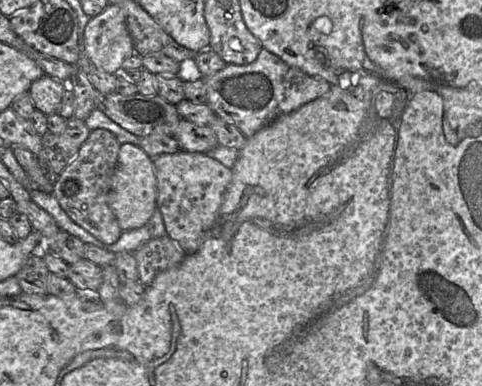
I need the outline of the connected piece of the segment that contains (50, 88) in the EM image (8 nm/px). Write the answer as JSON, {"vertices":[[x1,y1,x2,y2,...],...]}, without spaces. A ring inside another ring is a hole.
{"vertices":[[46,74,35,80,29,89,35,108,45,115,58,113,66,86]]}

